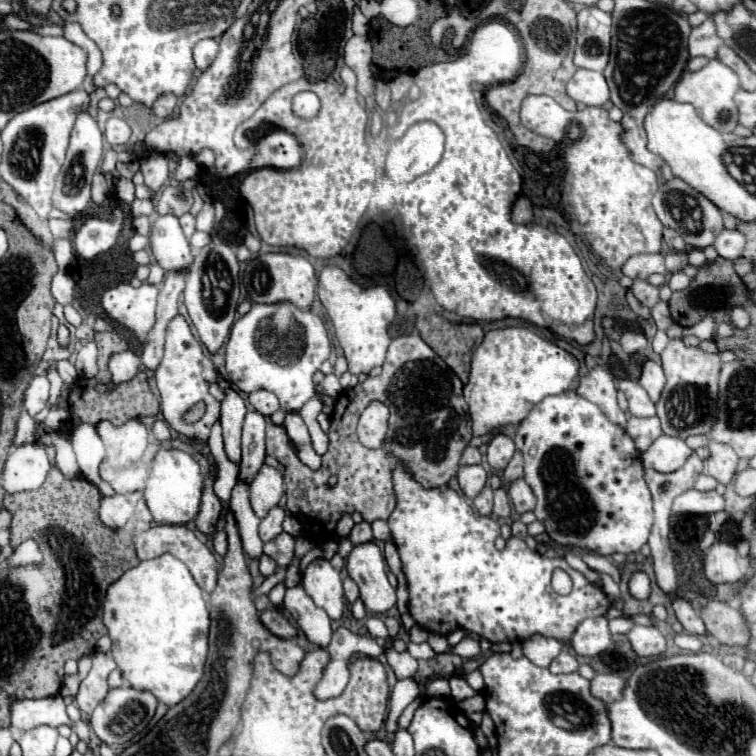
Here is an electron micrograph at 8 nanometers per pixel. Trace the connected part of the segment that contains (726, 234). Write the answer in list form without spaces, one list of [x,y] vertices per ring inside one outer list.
[[[722,230],[718,236],[716,236],[716,242],[714,242],[714,248],[716,252],[726,258],[726,260],[736,260],[742,250],[744,250],[744,244],[746,244],[746,238],[742,232],[738,230]]]

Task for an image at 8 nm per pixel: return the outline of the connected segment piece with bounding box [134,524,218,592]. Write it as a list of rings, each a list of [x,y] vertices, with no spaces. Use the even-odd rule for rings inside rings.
[[[156,524],[152,528],[148,528],[146,532],[138,534],[136,536],[136,542],[134,542],[134,548],[136,548],[136,554],[140,560],[150,560],[150,558],[156,558],[164,552],[170,552],[172,556],[176,556],[178,560],[182,560],[192,578],[196,580],[196,584],[200,588],[204,588],[206,592],[212,592],[214,586],[216,586],[216,578],[218,578],[218,562],[216,562],[216,556],[212,554],[212,550],[200,542],[196,538],[196,534],[192,530],[188,530],[186,526],[170,526],[170,524]],[[216,566],[216,568],[214,568]]]

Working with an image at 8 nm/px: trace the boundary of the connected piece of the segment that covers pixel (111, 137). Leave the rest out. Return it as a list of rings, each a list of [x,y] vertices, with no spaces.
[[[112,116],[112,118],[106,122],[104,136],[106,136],[106,140],[108,140],[112,146],[122,146],[122,144],[126,144],[128,138],[130,138],[130,126],[128,126],[122,118]]]

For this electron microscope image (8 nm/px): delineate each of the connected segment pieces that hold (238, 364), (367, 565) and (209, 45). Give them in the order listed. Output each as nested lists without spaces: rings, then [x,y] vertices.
[[[290,302],[252,304],[252,310],[238,318],[230,330],[226,344],[226,372],[230,382],[240,392],[270,390],[278,396],[284,412],[300,410],[312,396],[320,394],[324,404],[332,406],[334,400],[312,382],[314,372],[330,356],[332,342],[320,316],[310,310],[300,310]]]
[[[374,542],[354,546],[346,558],[346,570],[360,588],[360,600],[372,614],[384,614],[396,604],[396,590],[386,578],[382,550]]]
[[[214,38],[200,40],[194,46],[194,62],[196,62],[196,68],[198,70],[206,70],[212,64],[212,60],[216,58],[216,54],[218,54],[218,42]]]

